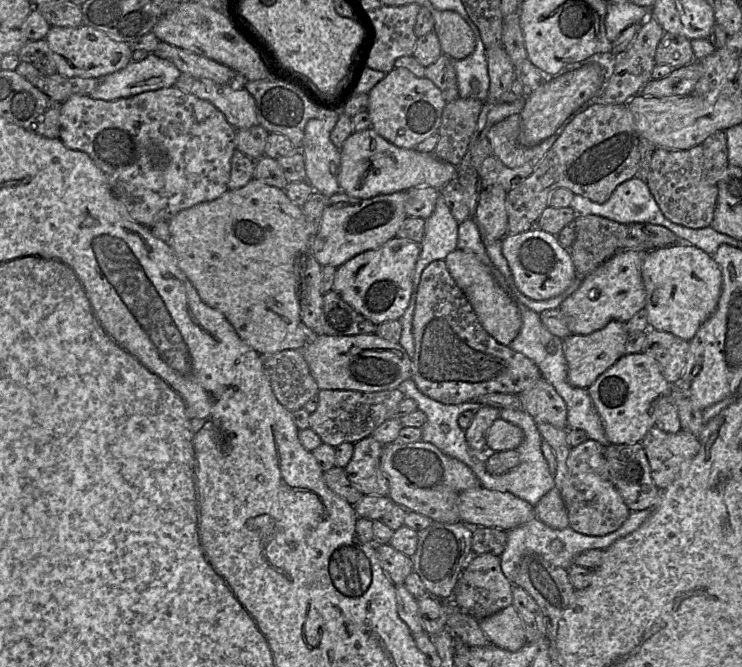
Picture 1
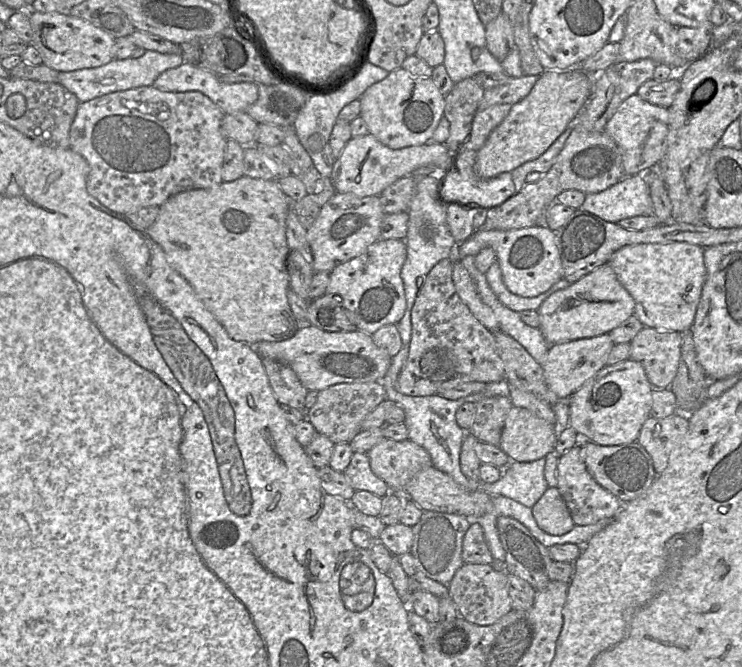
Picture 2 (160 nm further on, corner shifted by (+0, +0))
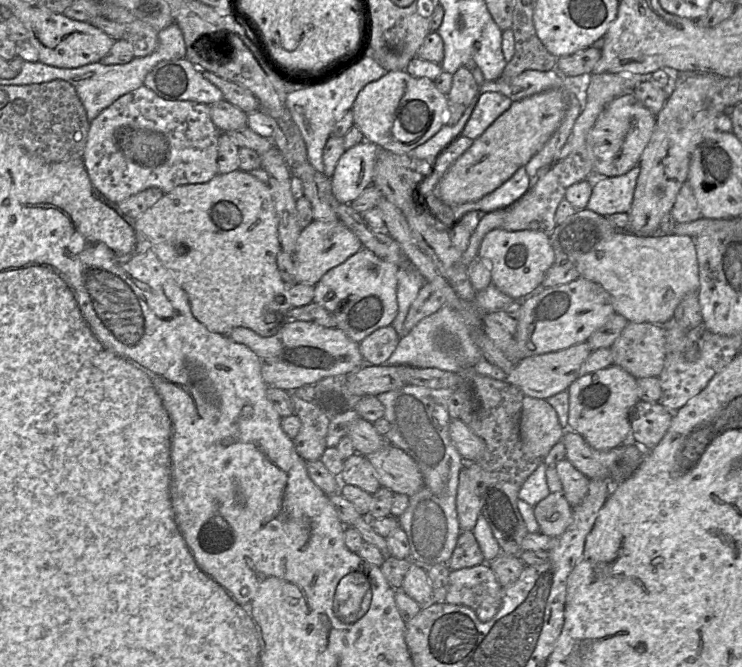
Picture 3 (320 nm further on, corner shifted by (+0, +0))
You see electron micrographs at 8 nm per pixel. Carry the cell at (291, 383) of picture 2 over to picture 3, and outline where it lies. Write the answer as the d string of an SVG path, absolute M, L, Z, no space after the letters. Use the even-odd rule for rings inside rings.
M294 391L290 392L294 413L301 420L301 428L292 439L295 449L306 462L319 460L324 453L326 436L331 415L328 415L317 402L306 402Z

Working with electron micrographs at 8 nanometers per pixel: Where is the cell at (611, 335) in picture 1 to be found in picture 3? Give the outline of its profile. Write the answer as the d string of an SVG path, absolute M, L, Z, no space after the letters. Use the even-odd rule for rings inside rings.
M583 342L564 350L524 358L514 365L512 371L507 374L506 381L518 387L525 396L548 399L569 389L580 377L580 367L592 351L588 343Z

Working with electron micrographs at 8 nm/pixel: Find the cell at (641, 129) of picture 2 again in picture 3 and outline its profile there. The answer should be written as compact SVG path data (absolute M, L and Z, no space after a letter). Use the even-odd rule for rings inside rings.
M629 93L613 99L598 117L587 136L587 149L596 176L616 177L639 164L656 124L652 114L634 95Z

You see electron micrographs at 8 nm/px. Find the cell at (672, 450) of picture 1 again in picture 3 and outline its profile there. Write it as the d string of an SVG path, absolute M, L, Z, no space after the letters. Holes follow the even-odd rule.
M639 401L631 415L631 441L651 451L669 429L673 414L658 402Z

